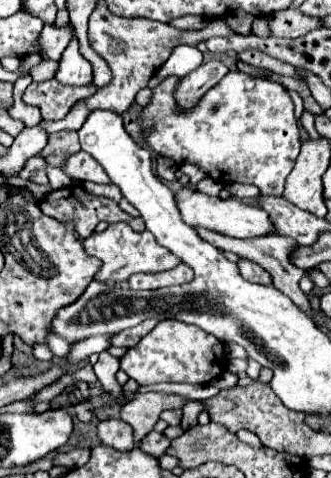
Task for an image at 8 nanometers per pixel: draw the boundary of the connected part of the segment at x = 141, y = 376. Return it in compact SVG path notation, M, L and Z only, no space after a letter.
M163 319L155 325L155 329L151 329L151 333L147 333L139 341L139 345L131 347L119 361L121 369L143 387L161 381L201 385L213 381L217 375L225 371L227 355L225 355L225 345L217 337L205 333L203 329L187 325L183 321Z

